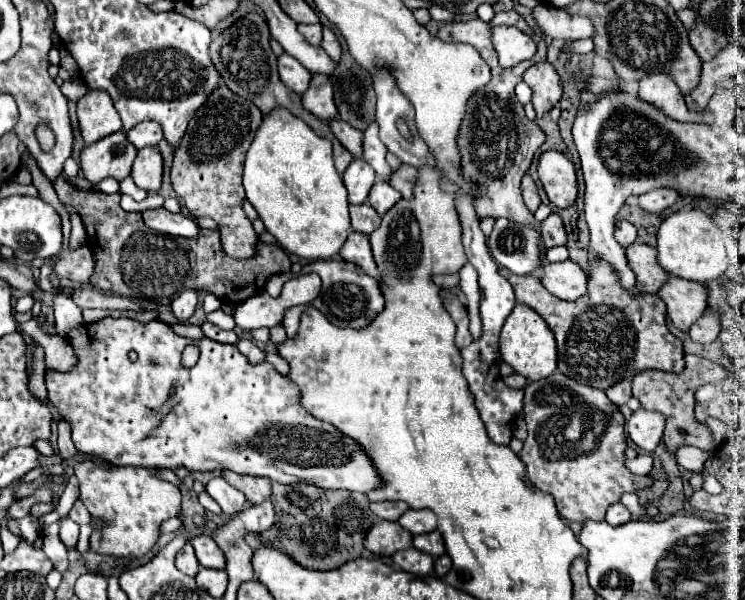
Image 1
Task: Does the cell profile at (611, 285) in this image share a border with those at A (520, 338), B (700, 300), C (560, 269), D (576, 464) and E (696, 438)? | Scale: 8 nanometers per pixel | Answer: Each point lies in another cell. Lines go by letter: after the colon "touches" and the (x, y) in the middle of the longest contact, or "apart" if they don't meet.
A: touches (547, 325)
B: touches (663, 303)
C: touches (542, 283)
D: touches (579, 382)
E: touches (663, 371)

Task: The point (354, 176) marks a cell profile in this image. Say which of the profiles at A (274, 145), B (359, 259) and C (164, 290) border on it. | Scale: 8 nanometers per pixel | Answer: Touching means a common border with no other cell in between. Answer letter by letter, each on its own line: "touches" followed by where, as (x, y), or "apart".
A: touches (346, 189)
B: apart
C: apart

